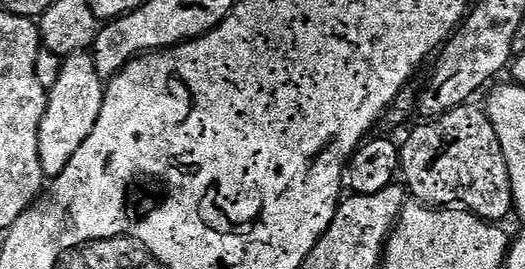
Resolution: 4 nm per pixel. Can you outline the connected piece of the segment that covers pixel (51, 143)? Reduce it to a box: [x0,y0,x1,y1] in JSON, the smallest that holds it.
[40,55,105,178]

